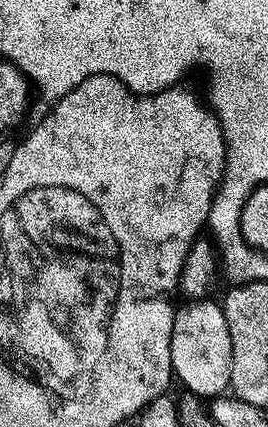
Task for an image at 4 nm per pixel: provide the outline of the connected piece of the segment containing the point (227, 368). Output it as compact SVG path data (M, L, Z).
M192 299L184 304L188 305L176 309L170 339L170 359L175 380L205 399L221 396L232 384L230 331L226 327L224 310L212 299Z

